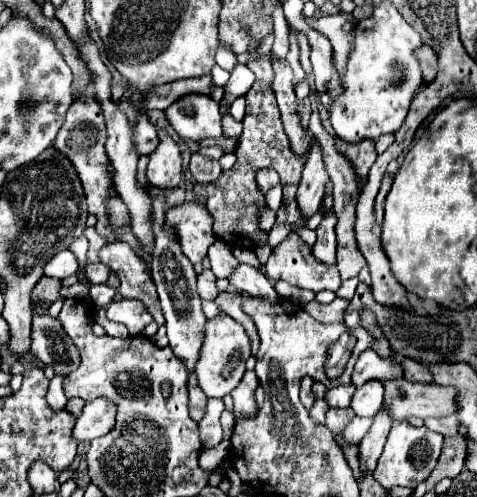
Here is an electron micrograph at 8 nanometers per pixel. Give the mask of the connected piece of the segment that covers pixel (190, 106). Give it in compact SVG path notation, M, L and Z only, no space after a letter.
M184 95L178 103L164 109L164 117L182 139L222 137L222 115L210 95Z

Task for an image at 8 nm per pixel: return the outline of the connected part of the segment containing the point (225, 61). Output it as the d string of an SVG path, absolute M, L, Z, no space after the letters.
M220 47L218 49L218 53L216 53L216 63L222 67L222 69L226 69L226 71L232 71L234 67L236 67L236 55L228 49L228 47Z

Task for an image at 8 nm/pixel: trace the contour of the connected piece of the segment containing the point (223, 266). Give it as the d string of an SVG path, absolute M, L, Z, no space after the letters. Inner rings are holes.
M216 239L216 243L208 249L208 259L212 265L210 269L218 279L228 279L230 271L234 271L238 265L236 257L232 255L232 249L222 239Z

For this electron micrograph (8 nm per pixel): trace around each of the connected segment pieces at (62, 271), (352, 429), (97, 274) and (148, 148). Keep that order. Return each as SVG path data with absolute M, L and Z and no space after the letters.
M68 249L54 255L54 259L50 259L50 263L46 263L44 267L44 275L52 279L66 279L76 271L78 271L78 259Z
M354 417L350 425L344 429L344 437L348 443L360 443L360 439L366 435L368 429L370 429L370 419Z
M88 261L86 269L84 269L86 279L88 279L90 283L94 283L94 285L106 283L106 281L108 281L108 273L110 273L110 269L108 269L104 263L90 263L90 261Z
M138 111L138 123L132 127L134 129L134 143L140 155L150 155L154 147L158 147L158 135L154 125L146 119L144 111Z

